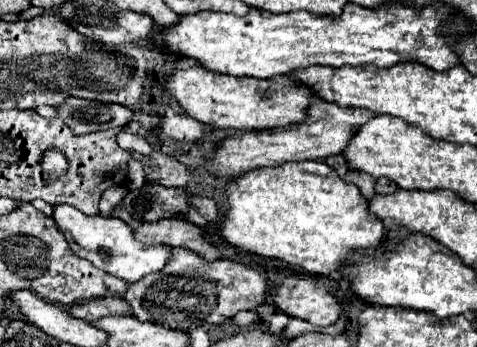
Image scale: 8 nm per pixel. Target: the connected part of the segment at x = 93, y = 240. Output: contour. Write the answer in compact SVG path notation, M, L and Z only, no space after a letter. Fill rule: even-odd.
M112 188L112 190L106 190L102 194L100 212L104 216L86 216L80 210L76 210L76 208L72 208L68 204L56 204L56 206L52 206L52 218L56 222L56 228L64 234L64 238L70 244L76 244L78 248L84 248L84 250L76 252L80 258L88 260L90 264L104 270L106 274L112 274L112 276L122 278L126 282L136 282L146 274L162 270L166 266L166 262L168 262L168 250L170 248L166 248L166 246L148 246L148 244L138 242L126 222L120 222L118 218L108 216L108 212L114 210L116 202L122 200L122 194L124 194L122 188Z

